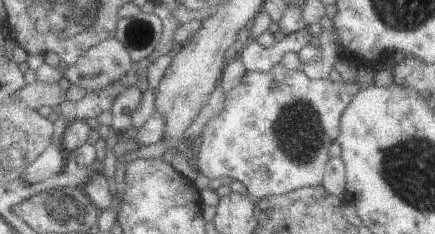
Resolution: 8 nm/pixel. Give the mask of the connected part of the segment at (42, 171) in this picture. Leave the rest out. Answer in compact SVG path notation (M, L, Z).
M52 137L47 148L35 160L27 164L20 178L29 183L42 182L62 170L66 157L66 153Z

